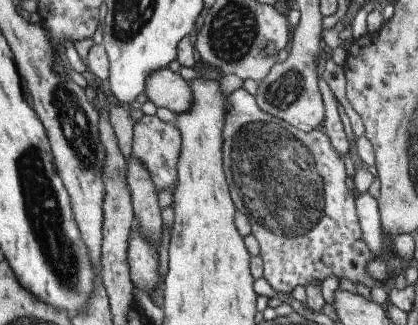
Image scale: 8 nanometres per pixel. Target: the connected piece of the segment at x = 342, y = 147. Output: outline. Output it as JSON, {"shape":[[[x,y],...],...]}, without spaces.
{"shape":[[[320,77],[318,84],[325,108],[322,129],[328,134],[334,150],[338,150],[338,154],[343,157],[344,154],[349,152],[349,141],[344,132],[344,127],[342,127],[340,112],[338,112],[338,100],[322,77]]]}

